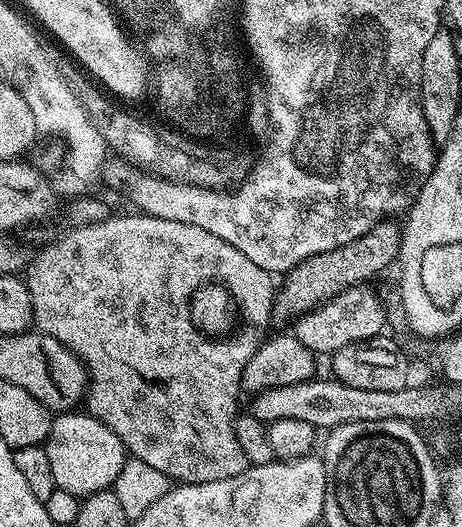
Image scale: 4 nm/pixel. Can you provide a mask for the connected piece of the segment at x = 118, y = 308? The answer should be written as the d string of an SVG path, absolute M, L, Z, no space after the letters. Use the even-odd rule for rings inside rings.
M140 212L132 213L121 214L118 218L110 216L104 222L86 226L74 225L72 227L74 230L67 231L62 238L55 239L50 246L43 247L32 257L27 267L27 281L31 292L33 326L40 333L59 340L59 344L63 344L80 362L84 362L86 370L89 371L89 384L83 399L84 413L107 424L107 428L111 428L111 432L119 436L119 440L132 457L143 460L143 464L151 464L151 468L159 468L163 476L167 476L177 484L187 482L207 484L215 480L231 480L231 476L239 476L250 467L247 456L243 456L243 448L239 448L239 440L235 440L235 420L239 413L237 397L242 397L243 394L241 388L243 368L247 368L247 360L251 360L251 356L255 356L255 352L261 347L262 339L253 337L256 336L257 330L267 329L269 322L274 321L273 304L277 300L278 291L274 275L259 268L259 264L254 264L248 256L243 256L239 248L231 248L227 240L219 240L219 236L211 236L211 232L203 232L203 228L195 228L195 224L163 220ZM207 282L220 282L228 288L233 301L237 303L240 321L249 325L245 330L249 338L225 336L218 340L216 337L202 334L197 325L191 321L189 318L191 296Z

